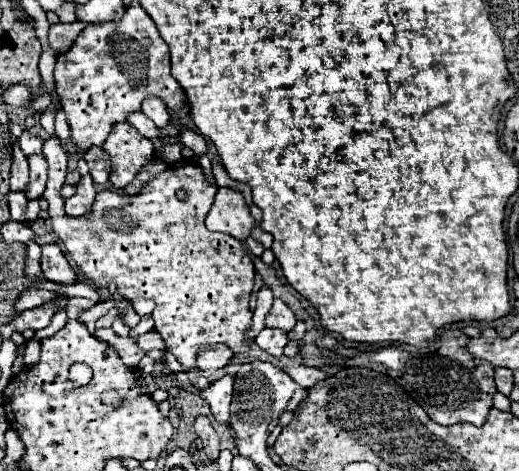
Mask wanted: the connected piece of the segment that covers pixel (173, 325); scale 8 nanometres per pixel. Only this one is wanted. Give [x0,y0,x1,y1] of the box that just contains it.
[44,136,254,368]

